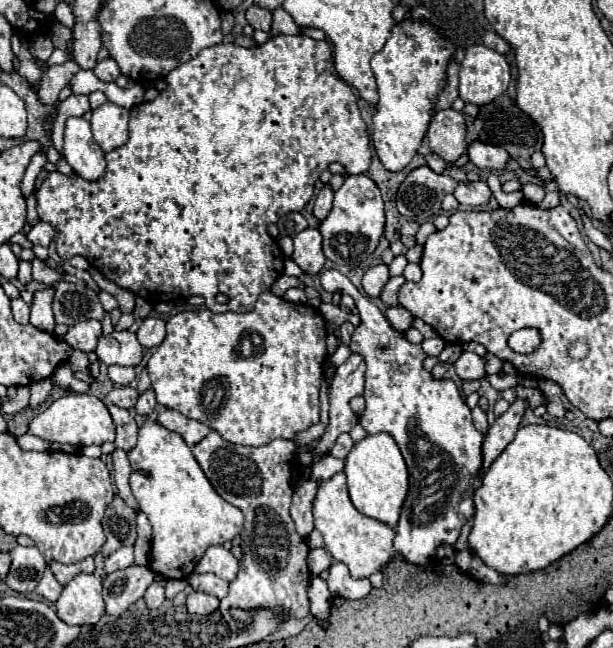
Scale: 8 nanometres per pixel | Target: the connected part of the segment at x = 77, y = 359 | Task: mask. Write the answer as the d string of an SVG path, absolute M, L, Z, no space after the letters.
M74 349L70 360L68 360L68 365L70 366L73 372L80 371L89 376L92 376L89 369L90 361L85 352Z

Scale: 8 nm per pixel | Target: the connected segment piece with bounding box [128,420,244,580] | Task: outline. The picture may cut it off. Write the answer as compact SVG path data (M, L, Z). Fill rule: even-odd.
M148 420L138 432L138 444L134 450L128 452L128 460L132 466L130 488L136 496L142 512L148 516L152 526L152 542L150 542L150 562L148 568L164 578L188 578L194 572L194 566L202 560L204 552L210 546L222 546L224 542L232 540L242 530L244 514L228 504L210 484L202 468L198 466L190 446L182 440L180 434L166 430L156 420Z

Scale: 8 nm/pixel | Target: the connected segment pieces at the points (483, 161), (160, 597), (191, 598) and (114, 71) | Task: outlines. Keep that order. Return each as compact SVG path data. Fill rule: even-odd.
M474 142L468 146L468 156L470 162L478 168L488 168L488 170L504 170L510 156L504 148L484 144L484 142Z
M152 582L144 594L144 600L146 600L146 606L150 610L156 610L162 606L164 602L164 588L158 584L158 582Z
M192 592L188 594L186 608L190 614L200 614L200 616L212 614L214 610L218 610L218 598L210 594L202 594L202 592Z
M106 58L106 60L102 60L102 62L96 64L94 74L100 80L104 80L104 82L114 82L120 76L120 68L118 68L118 64L112 58Z

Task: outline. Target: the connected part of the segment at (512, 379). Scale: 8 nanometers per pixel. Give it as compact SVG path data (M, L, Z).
M504 374L504 376L486 376L486 380L496 388L496 390L506 390L506 388L514 388L518 384L518 376L516 374Z

